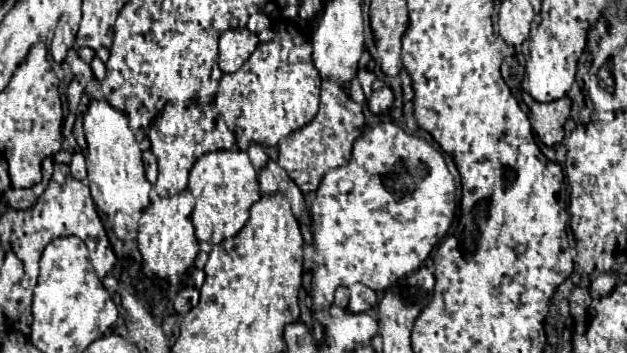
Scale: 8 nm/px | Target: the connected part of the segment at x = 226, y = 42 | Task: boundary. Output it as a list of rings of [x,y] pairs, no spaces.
[[[234,27],[224,31],[218,39],[218,65],[224,73],[234,73],[258,47],[258,37],[246,27]]]

